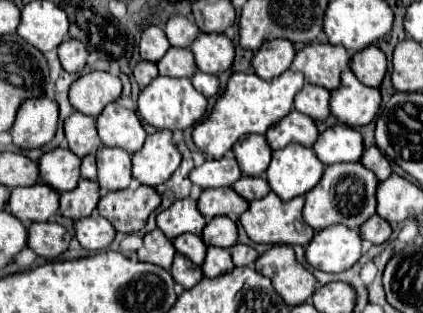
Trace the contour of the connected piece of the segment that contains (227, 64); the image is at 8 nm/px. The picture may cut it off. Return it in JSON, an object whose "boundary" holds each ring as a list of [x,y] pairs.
{"boundary":[[[200,33],[192,43],[190,51],[196,57],[196,65],[204,73],[220,75],[228,71],[234,63],[234,43],[226,35]]]}

